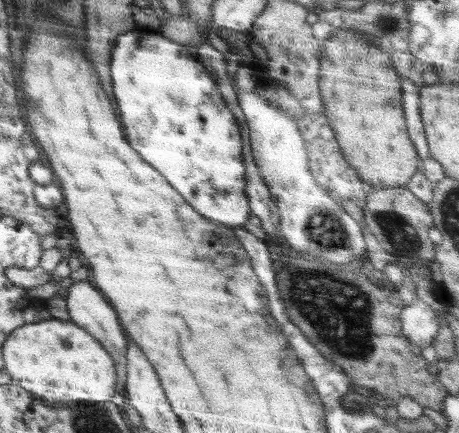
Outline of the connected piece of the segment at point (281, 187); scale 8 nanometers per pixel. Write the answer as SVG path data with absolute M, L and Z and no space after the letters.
M239 62L233 80L238 104L247 121L255 163L261 169L261 177L267 188L271 188L269 194L273 194L273 198L277 200L281 218L279 224L287 244L293 250L303 250L321 256L325 262L333 262L337 266L345 266L353 260L359 260L359 256L366 260L367 246L361 232L362 227L347 212L339 210L319 186L315 186L315 180L307 170L309 158L295 124L295 117L281 112L279 108L255 94L257 82L253 78L253 72L249 70L249 66L243 66L245 62Z

